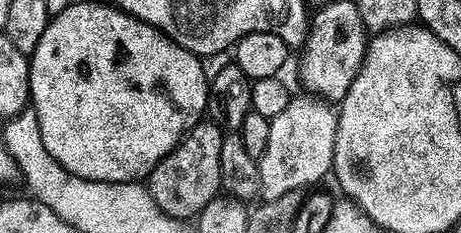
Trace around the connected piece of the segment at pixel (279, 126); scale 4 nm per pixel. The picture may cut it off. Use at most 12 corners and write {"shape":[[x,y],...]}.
{"shape":[[290,97],[258,161],[260,197],[333,169],[337,110]]}

